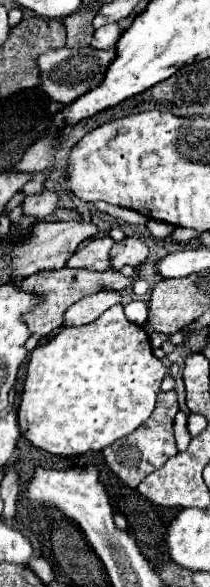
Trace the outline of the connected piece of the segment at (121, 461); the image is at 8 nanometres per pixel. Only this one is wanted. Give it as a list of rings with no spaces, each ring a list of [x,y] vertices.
[[[173,390],[159,392],[157,406],[155,406],[153,414],[149,416],[149,420],[145,424],[141,424],[141,428],[137,428],[137,432],[129,434],[125,440],[117,440],[117,444],[111,444],[109,448],[105,448],[105,452],[103,452],[105,462],[127,486],[137,488],[149,474],[159,470],[171,456],[177,454],[177,444],[173,438],[173,418],[175,418],[177,410],[179,410],[177,394]]]

